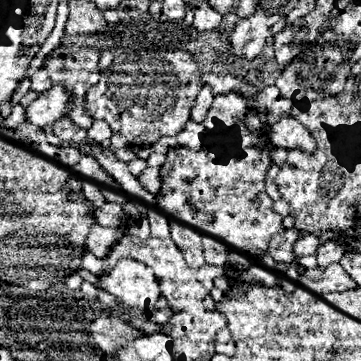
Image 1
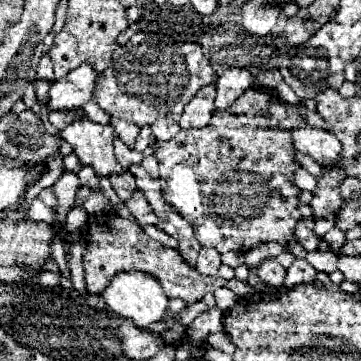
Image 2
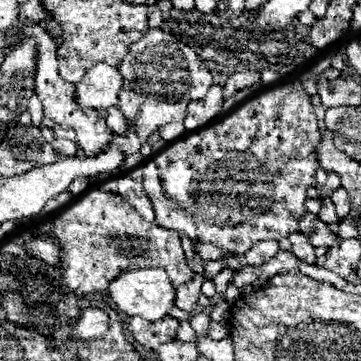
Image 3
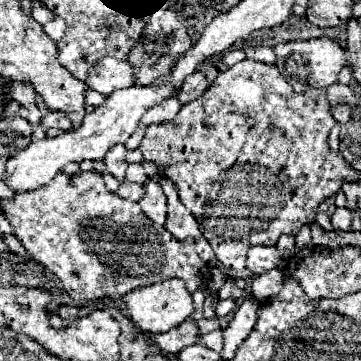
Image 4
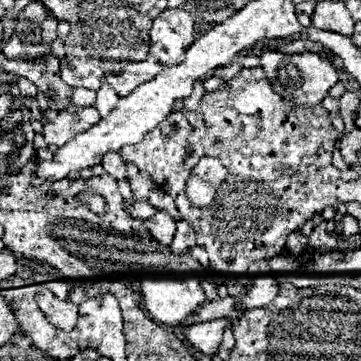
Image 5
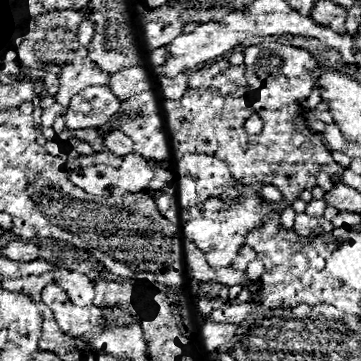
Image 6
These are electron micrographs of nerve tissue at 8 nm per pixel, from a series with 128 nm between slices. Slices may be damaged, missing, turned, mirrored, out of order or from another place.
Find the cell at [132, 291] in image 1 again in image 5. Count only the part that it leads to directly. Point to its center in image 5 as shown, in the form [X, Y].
[169, 293]

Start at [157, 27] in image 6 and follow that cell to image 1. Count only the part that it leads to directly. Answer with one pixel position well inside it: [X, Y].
[145, 95]

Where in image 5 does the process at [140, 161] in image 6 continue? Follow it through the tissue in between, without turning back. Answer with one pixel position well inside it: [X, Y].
[97, 203]

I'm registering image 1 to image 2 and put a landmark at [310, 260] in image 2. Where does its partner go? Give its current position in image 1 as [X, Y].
[303, 271]

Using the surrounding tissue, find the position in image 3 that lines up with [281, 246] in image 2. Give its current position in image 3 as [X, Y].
[276, 239]

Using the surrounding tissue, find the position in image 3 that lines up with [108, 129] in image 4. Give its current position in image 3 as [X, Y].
[116, 140]

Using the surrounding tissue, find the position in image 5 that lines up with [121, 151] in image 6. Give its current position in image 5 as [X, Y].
[112, 165]

